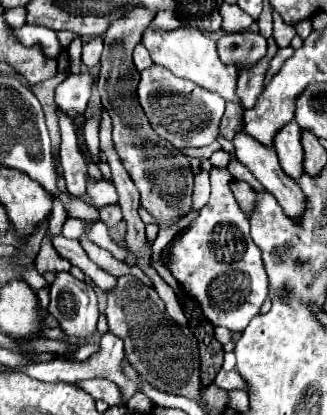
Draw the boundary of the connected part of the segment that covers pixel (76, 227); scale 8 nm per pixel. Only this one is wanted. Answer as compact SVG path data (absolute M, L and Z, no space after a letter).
M68 218L62 228L62 236L68 236L68 238L78 238L82 232L84 232L84 222L78 218Z

